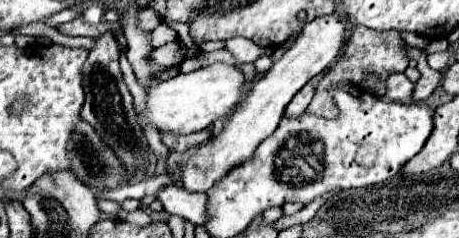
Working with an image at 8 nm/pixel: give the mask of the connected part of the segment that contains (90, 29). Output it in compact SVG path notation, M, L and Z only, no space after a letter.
M77 17L75 21L71 21L71 23L65 23L65 25L59 25L57 29L59 29L61 33L65 33L67 36L81 36L90 38L95 38L97 35L105 33L105 29L111 29L113 33L117 33L117 39L119 39L119 43L121 43L121 45L125 45L125 37L123 37L123 33L121 33L121 27L119 27L119 23L99 23L99 25L87 25L87 23L83 21L83 17Z

